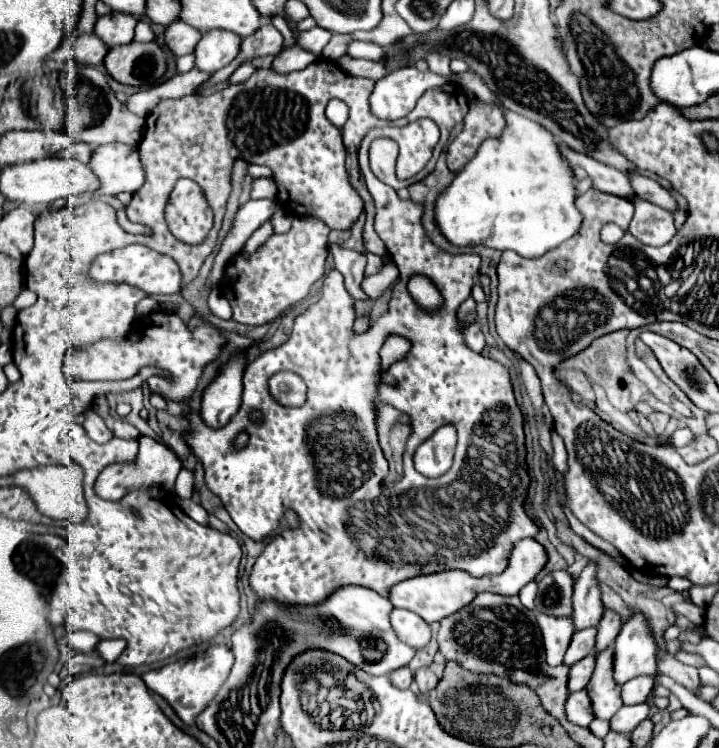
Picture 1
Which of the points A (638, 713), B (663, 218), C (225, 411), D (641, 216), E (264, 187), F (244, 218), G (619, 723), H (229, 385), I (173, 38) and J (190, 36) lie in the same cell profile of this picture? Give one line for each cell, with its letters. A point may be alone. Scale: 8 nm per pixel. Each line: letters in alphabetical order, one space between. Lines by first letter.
A G
B D
C H
E
F
I J

